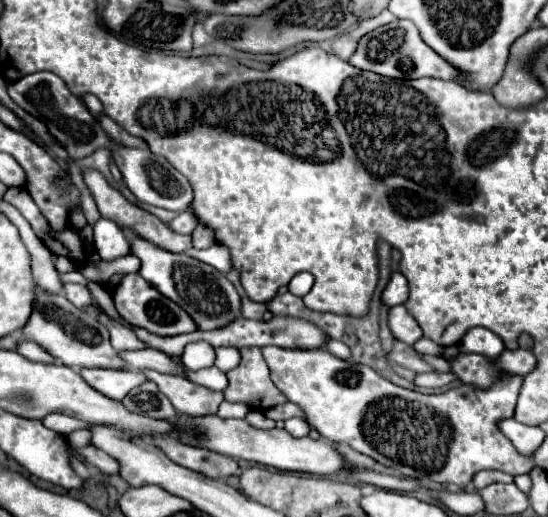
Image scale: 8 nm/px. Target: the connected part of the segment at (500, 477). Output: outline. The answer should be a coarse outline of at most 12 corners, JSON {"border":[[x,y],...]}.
{"border":[[497,470],[475,474],[473,484],[485,488],[493,482],[513,482],[513,476]]}

